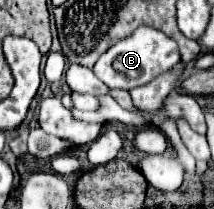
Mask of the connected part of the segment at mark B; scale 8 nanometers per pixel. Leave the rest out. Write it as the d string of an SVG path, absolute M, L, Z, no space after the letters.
M142 26L134 30L134 34L130 34L128 38L116 42L110 50L106 50L94 64L94 74L98 74L98 78L110 88L130 90L152 82L156 76L164 72L170 72L178 62L180 62L178 44L160 30L152 26Z

